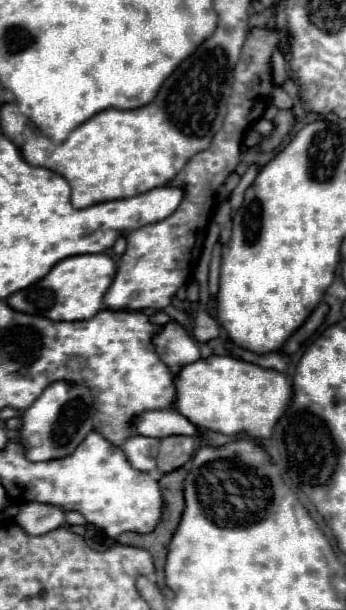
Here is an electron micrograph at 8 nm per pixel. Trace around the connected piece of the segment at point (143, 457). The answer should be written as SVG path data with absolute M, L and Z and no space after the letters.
M133 435L123 443L123 451L135 469L153 471L157 461L157 451L159 451L159 439Z

